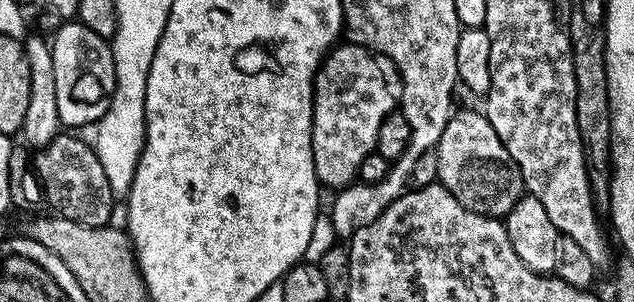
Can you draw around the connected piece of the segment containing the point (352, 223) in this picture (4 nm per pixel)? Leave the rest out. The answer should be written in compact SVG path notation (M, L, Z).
M455 80L448 81L444 85L444 90L436 89L431 93L430 90L424 89L419 93L412 85L404 85L398 89L398 105L410 119L410 143L406 151L396 161L391 162L388 167L388 174L380 181L375 181L369 185L363 183L353 183L337 192L332 201L332 221L330 228L337 238L344 237L350 239L362 227L374 223L394 199L398 199L407 193L410 186L410 171L414 171L414 163L425 151L435 149L436 145L442 139L442 131L446 131L446 123L452 118L454 104L452 105L452 92L458 89Z

